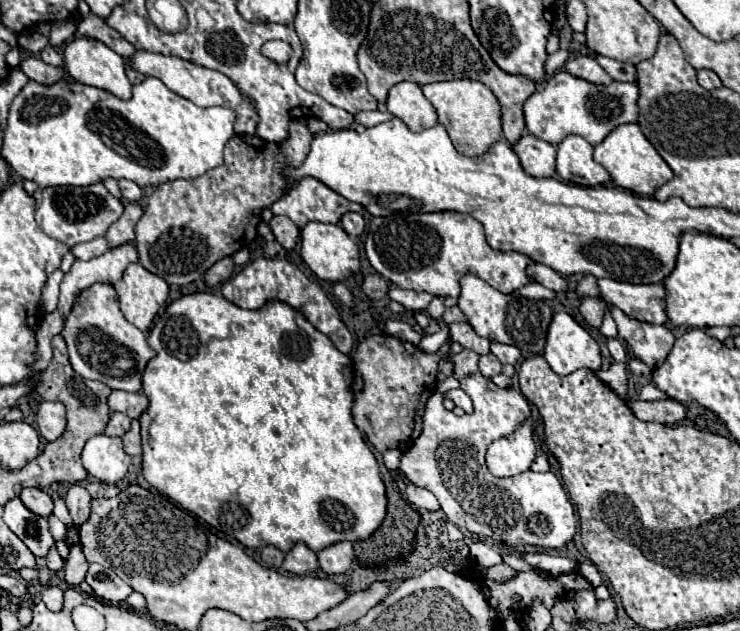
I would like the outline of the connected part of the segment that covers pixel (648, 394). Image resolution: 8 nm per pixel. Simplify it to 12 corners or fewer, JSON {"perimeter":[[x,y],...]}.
{"perimeter":[[653,384],[643,386],[641,400],[663,400],[667,394]]}

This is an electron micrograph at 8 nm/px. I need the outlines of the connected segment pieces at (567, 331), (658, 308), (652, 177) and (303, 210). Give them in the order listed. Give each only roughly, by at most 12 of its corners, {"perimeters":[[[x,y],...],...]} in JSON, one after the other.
{"perimeters":[[[567,312],[543,356],[559,376],[601,368],[599,344]],[[597,278],[601,298],[629,318],[665,324],[665,288]],[[621,124],[595,146],[595,162],[639,196],[673,172],[639,124]],[[301,178],[273,206],[299,228],[361,212],[323,182]]]}

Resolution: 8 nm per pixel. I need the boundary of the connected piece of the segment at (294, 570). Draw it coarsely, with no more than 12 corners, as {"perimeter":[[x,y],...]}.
{"perimeter":[[297,542],[285,556],[291,574],[311,574],[319,566],[317,554]]}

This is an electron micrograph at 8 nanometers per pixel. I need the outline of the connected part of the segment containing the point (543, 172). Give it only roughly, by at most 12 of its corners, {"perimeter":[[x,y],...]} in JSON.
{"perimeter":[[531,134],[513,144],[523,170],[535,178],[555,174],[555,146]]}

